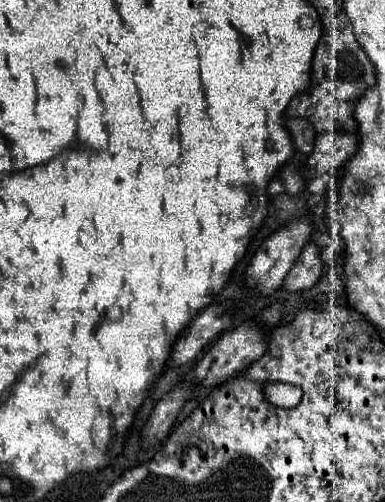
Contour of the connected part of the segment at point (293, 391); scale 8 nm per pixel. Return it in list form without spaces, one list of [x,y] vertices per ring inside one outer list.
[[[266,383],[262,387],[262,393],[266,397],[268,403],[276,405],[276,407],[296,407],[302,399],[302,389],[294,387],[294,385],[284,385],[284,387],[276,387],[276,383]]]

